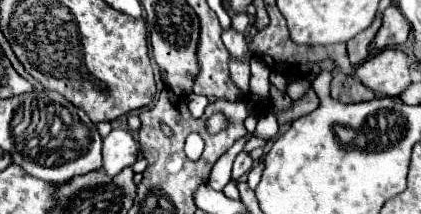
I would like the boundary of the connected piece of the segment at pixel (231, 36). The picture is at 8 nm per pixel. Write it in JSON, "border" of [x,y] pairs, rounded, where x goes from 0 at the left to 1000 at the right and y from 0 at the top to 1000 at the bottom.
{"border":[[[546,136],[546,145],[527,154],[527,192],[532,192],[532,210],[537,210],[537,229],[542,229],[542,248],[546,248],[551,276],[570,285],[570,276],[584,266],[589,201],[584,201],[580,164],[570,164],[570,154],[561,154],[561,145]]]}

